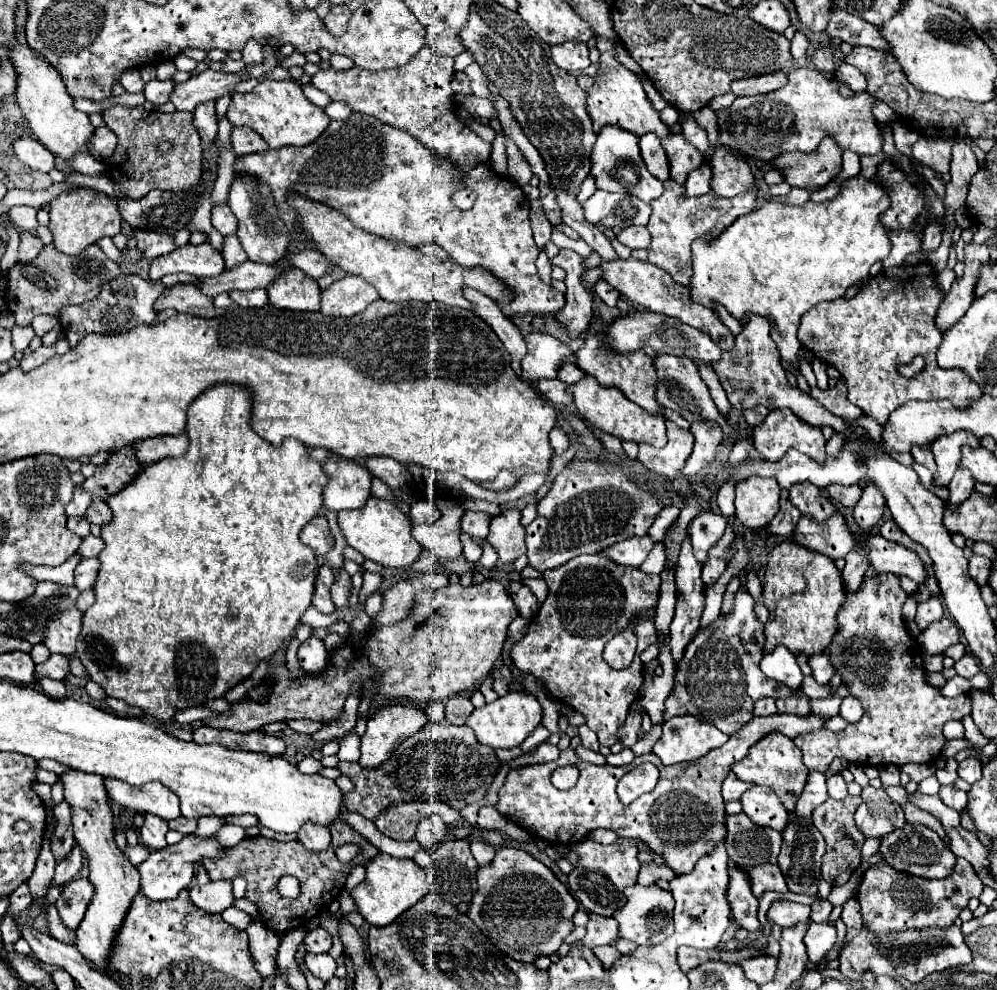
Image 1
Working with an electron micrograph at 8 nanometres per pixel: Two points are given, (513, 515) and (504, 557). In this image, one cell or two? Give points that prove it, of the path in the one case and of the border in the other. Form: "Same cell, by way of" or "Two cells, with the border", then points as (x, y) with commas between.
Same cell, by way of (504, 536)

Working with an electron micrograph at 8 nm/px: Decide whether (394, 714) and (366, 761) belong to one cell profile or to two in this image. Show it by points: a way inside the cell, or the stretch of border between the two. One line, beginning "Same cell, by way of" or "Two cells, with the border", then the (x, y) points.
Same cell, by way of (400, 715), (398, 724), (380, 750)

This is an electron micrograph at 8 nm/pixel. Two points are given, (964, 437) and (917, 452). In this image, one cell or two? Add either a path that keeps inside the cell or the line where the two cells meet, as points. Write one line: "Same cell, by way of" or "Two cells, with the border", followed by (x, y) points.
Two cells, with the border (932, 443), (932, 452), (935, 458), (936, 468), (938, 469), (938, 476), (936, 476), (936, 478), (934, 479)

